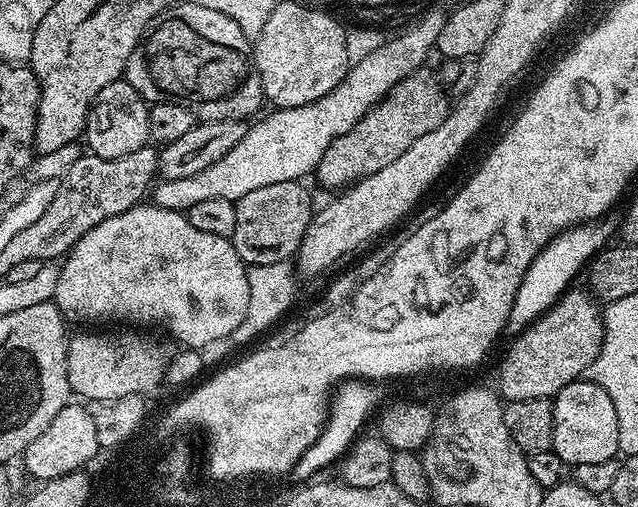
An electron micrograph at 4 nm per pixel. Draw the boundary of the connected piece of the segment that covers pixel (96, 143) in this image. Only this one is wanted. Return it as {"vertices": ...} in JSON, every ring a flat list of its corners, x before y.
{"vertices":[[125,78,104,86,104,90,100,90,100,94,91,104,86,119,84,144,89,155,124,158,124,154,136,154,136,150,147,147,151,143,148,130,149,113,150,105]]}

